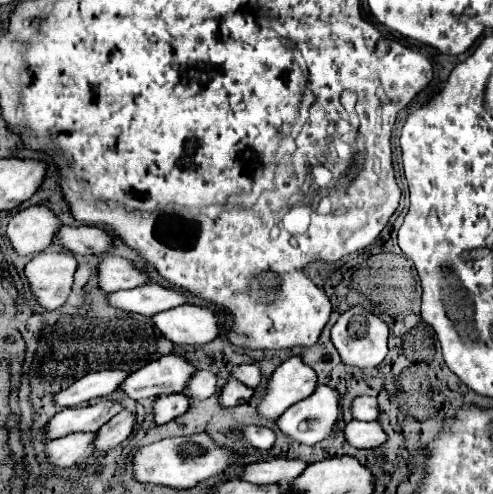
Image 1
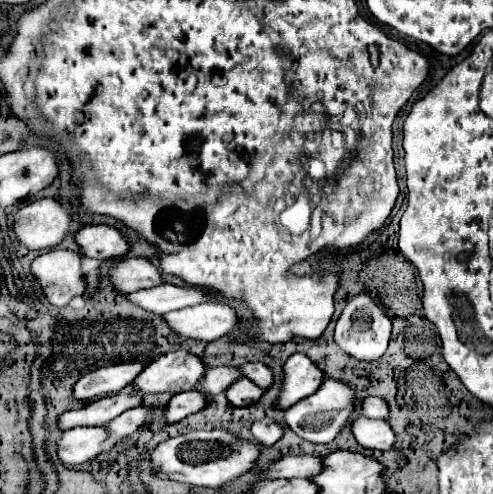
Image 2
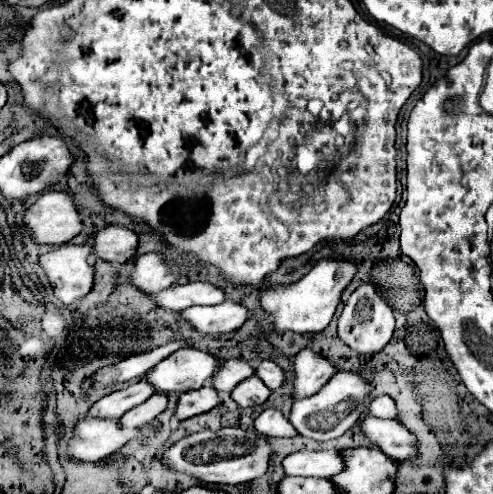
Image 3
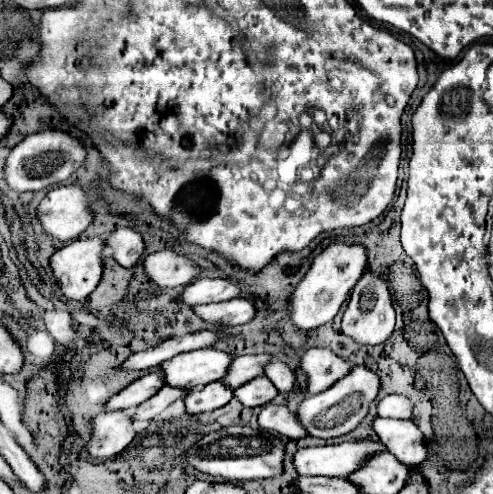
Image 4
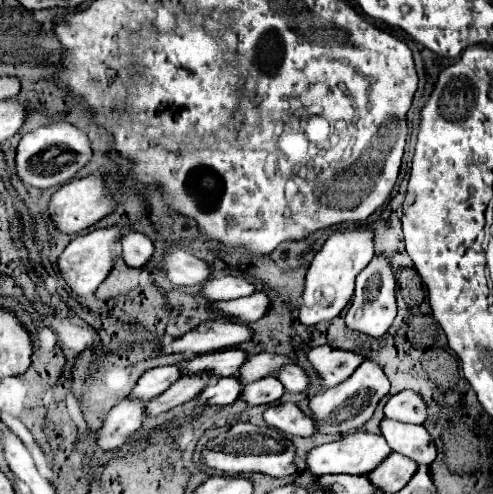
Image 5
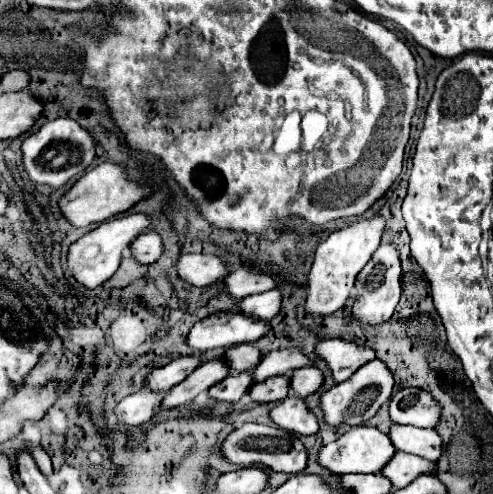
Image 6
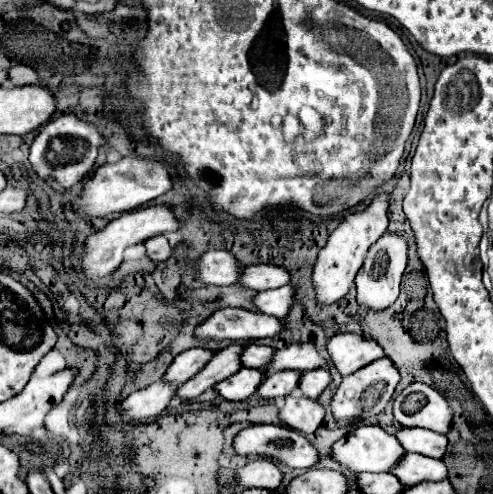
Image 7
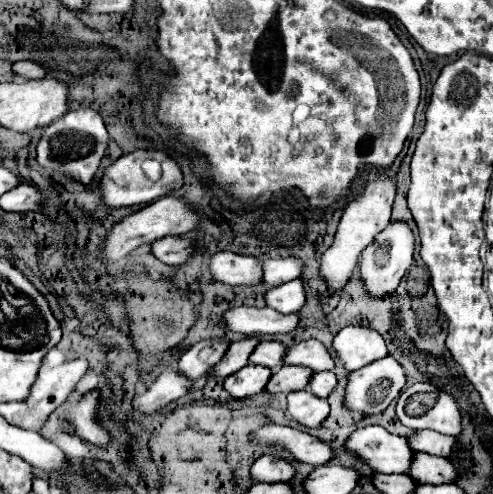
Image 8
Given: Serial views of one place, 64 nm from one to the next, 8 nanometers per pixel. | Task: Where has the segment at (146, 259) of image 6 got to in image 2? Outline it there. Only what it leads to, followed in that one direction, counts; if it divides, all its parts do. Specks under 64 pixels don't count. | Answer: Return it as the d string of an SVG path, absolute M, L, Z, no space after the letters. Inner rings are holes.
M106 224L84 226L76 234L76 240L86 256L100 262L124 258L126 252L130 252L130 240L118 228Z

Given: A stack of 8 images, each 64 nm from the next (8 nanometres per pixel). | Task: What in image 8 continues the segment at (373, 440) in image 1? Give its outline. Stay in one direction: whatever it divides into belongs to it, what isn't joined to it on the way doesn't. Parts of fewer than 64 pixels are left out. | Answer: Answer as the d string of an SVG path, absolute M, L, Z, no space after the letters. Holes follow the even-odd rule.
M434 430L414 432L408 440L416 452L426 452L426 454L436 454L436 456L452 456L452 448L456 448L454 436L444 436Z

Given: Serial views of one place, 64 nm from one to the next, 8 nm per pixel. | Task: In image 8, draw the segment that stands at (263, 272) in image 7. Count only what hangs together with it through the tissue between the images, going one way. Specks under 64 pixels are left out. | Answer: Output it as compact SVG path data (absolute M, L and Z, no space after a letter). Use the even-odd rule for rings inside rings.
M298 256L264 260L264 284L280 286L294 278L300 278L304 272L304 262Z

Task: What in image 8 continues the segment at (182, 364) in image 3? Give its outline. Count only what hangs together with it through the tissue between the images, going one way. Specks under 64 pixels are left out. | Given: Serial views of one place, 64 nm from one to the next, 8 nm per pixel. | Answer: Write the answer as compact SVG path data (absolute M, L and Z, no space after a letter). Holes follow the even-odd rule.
M264 340L256 346L256 350L252 352L250 356L250 362L252 364L262 364L262 366L268 366L272 370L278 370L282 368L284 364L280 364L280 356L284 356L288 348L282 344L282 342L276 342L276 340Z

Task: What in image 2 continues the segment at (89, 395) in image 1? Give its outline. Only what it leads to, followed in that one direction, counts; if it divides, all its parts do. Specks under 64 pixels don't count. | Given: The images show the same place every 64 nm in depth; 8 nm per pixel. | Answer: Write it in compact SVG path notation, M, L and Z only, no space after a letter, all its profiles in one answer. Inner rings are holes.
M116 364L98 368L86 376L82 376L74 386L74 396L78 400L94 400L100 396L116 394L136 378L144 364Z

